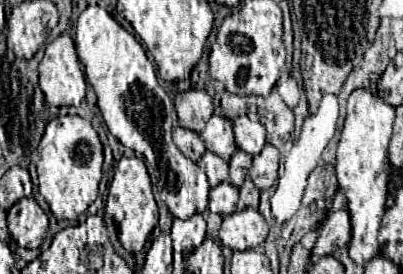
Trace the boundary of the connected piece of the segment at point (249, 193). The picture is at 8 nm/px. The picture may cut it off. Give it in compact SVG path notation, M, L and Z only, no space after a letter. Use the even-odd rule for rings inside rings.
M248 177L248 181L244 181L244 185L240 187L238 209L244 209L244 207L258 209L258 199L260 199L260 189L256 189L256 185L252 183L252 179Z

